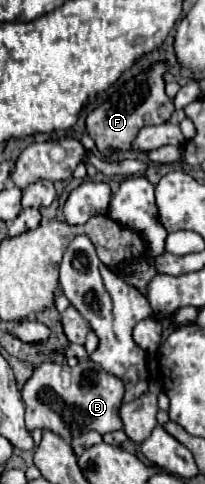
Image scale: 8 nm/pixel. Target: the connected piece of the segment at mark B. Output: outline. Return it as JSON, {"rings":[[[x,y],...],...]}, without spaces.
{"rings":[[[44,361],[34,369],[32,377],[26,381],[22,389],[22,399],[26,403],[26,427],[34,429],[50,429],[70,441],[90,429],[100,435],[122,429],[120,407],[124,401],[124,383],[116,379],[116,375],[108,375],[98,363],[80,361],[76,367],[68,367]]]}

